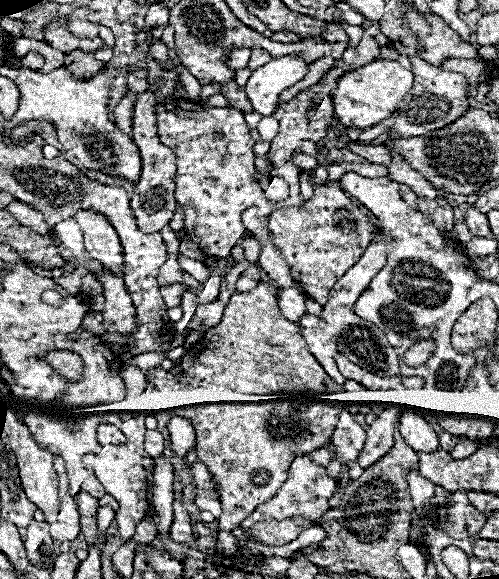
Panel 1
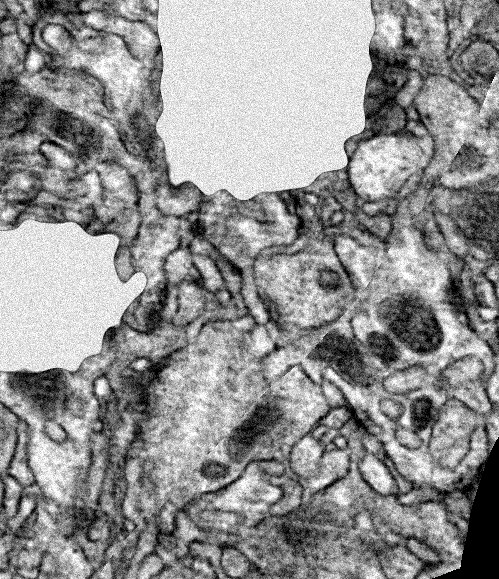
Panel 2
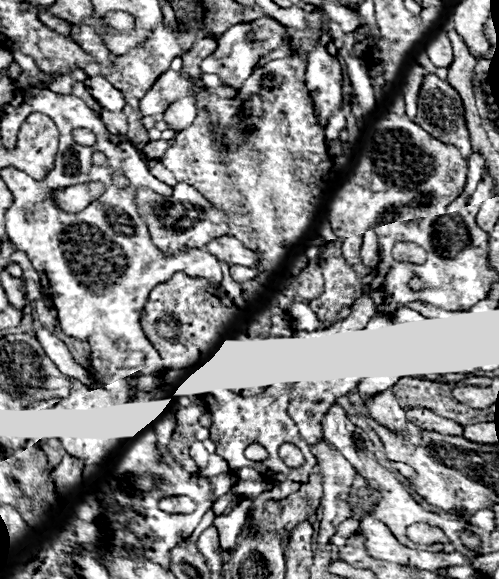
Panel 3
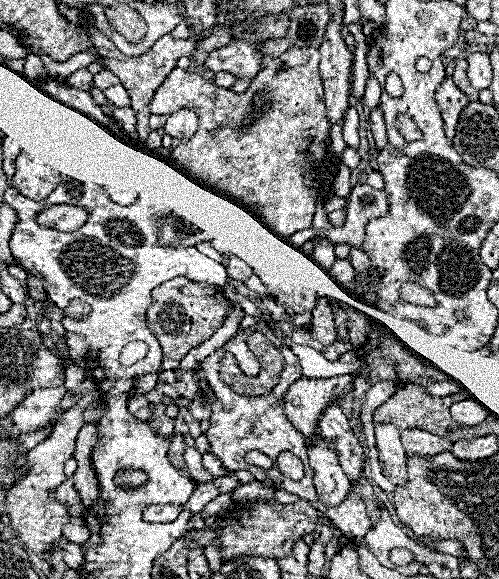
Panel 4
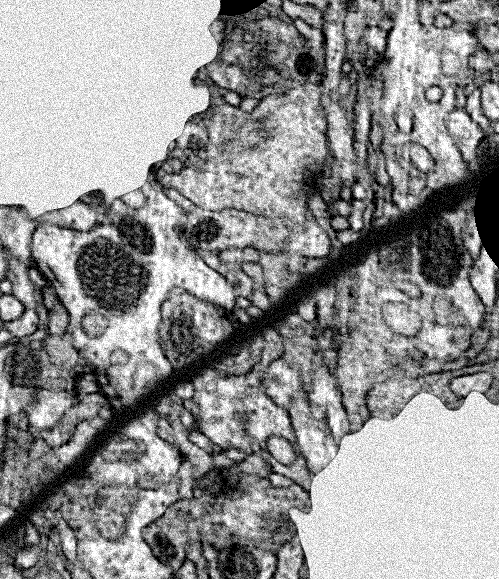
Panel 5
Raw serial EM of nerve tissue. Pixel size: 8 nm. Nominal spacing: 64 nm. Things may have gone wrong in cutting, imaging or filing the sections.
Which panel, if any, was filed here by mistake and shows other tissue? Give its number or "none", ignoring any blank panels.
none

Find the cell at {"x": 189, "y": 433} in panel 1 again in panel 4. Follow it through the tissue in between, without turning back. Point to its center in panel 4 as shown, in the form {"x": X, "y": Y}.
{"x": 351, "y": 159}

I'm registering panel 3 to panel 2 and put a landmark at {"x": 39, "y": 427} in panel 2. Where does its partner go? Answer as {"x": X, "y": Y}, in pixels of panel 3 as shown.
{"x": 397, "y": 118}

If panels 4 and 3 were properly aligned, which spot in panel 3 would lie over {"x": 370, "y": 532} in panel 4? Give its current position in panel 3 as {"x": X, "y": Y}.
{"x": 383, "y": 512}

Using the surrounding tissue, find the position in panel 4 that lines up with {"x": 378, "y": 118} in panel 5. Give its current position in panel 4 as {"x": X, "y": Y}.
{"x": 371, "y": 84}

